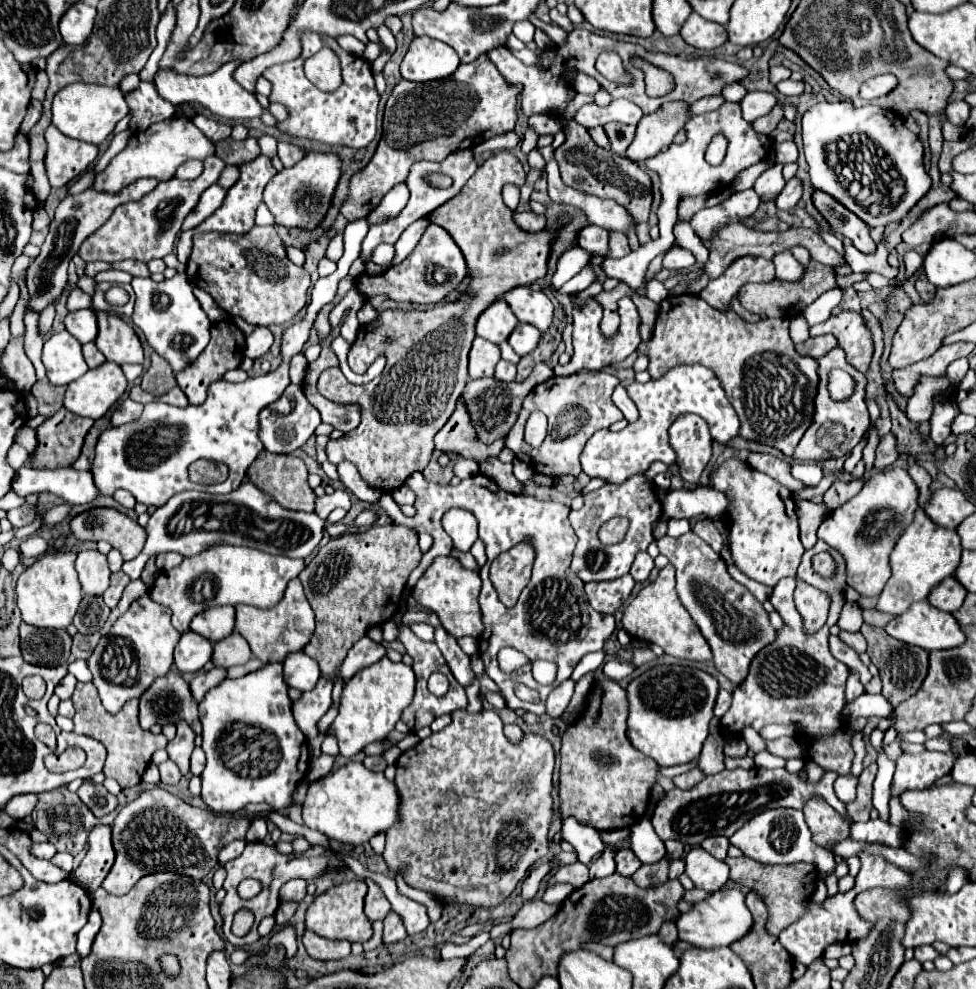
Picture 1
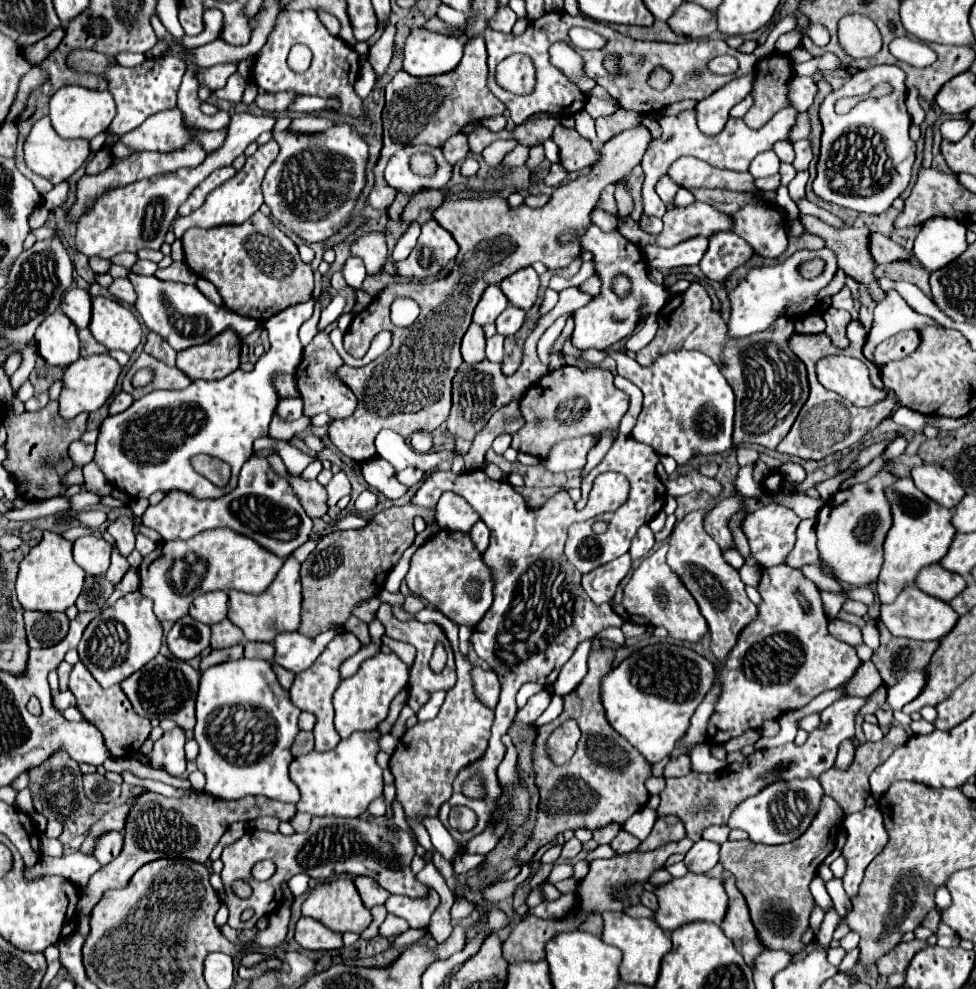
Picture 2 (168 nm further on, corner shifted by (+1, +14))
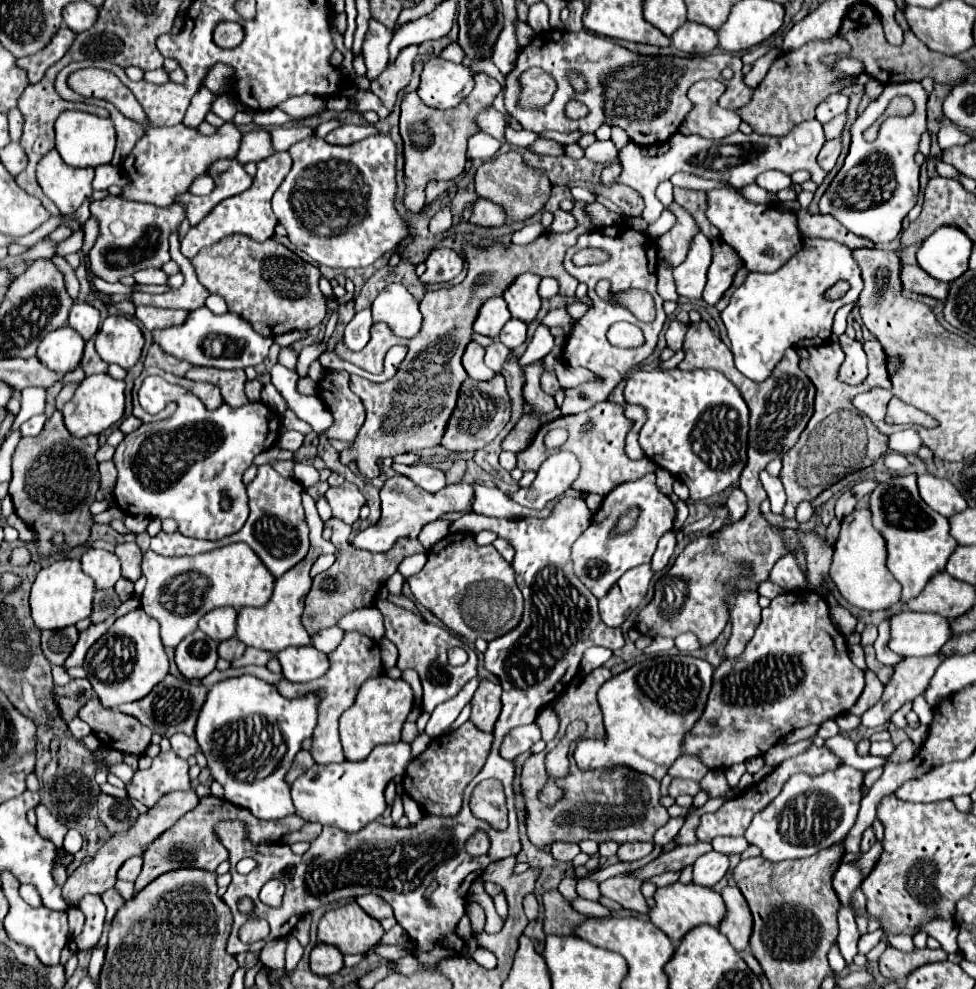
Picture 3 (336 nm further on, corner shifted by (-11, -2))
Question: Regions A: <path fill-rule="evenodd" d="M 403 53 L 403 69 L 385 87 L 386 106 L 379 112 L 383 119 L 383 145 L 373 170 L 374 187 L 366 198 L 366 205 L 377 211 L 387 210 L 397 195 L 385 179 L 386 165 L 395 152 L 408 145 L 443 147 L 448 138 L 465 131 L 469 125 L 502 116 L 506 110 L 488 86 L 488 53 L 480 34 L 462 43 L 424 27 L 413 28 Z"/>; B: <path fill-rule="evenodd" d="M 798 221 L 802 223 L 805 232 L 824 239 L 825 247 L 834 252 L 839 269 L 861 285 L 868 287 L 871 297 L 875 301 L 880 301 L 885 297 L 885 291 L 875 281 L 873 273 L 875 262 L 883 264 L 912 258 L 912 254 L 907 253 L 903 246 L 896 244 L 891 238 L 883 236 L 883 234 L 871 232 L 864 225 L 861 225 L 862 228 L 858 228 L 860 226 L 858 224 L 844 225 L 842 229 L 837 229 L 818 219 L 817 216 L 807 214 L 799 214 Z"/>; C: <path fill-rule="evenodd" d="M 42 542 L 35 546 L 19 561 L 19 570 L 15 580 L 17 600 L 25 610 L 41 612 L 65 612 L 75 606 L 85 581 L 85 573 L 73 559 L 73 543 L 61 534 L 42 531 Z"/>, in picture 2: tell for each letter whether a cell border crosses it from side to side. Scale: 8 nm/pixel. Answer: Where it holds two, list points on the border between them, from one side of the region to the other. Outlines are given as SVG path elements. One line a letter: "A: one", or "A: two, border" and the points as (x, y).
A: two, border (464, 43), (461, 58), (450, 71), (418, 76), (402, 69)
B: two, border (871, 232), (866, 241), (866, 249), (875, 261)
C: one

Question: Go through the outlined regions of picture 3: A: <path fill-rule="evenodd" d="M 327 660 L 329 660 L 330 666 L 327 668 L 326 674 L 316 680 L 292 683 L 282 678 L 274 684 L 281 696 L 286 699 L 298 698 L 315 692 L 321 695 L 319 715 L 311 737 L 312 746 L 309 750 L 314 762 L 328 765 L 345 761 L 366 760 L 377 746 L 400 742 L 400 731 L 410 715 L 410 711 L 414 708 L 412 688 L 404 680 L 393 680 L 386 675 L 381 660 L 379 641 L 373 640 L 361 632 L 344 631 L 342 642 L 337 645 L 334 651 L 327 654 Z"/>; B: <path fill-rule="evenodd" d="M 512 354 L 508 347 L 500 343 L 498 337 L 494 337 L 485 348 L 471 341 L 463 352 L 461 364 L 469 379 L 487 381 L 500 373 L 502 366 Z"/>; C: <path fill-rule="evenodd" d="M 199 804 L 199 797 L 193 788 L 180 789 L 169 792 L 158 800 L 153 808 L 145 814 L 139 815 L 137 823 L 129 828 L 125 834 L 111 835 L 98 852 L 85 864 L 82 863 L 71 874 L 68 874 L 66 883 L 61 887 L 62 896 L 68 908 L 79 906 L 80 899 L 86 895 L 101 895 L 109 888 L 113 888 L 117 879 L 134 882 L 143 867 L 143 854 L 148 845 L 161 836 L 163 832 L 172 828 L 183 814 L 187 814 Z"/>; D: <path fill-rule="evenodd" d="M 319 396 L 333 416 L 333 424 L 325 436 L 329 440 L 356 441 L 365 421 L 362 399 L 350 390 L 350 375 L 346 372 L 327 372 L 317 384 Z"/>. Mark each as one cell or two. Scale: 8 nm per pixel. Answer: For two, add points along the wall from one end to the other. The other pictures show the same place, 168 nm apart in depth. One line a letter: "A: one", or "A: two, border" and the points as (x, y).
A: two, border (385, 673), (370, 677), (357, 691), (353, 703), (338, 718), (337, 732), (345, 760)
B: two, border (485, 348), (483, 361), (496, 373)
C: two, border (142, 856), (136, 854), (130, 857), (117, 870), (117, 878)
D: one

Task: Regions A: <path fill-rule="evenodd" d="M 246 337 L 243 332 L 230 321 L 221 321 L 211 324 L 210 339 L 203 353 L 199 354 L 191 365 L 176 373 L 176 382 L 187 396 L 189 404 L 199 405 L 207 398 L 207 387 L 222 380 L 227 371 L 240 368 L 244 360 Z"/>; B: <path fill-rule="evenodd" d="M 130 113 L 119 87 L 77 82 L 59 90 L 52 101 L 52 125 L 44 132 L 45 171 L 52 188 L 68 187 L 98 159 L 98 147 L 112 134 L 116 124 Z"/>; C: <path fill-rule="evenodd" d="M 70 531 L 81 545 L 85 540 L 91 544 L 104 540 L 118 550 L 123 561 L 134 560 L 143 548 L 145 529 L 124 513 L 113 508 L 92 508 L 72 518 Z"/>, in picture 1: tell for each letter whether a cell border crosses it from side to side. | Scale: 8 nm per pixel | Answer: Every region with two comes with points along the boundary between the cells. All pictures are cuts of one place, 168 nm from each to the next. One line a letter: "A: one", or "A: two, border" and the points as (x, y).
A: one
B: two, border (51, 125), (54, 125), (64, 135), (98, 146)
C: one

